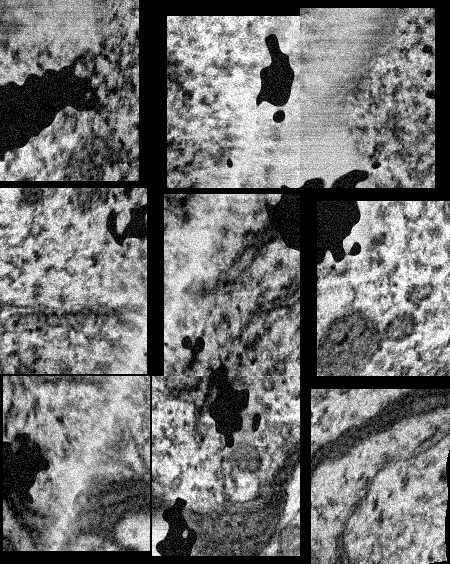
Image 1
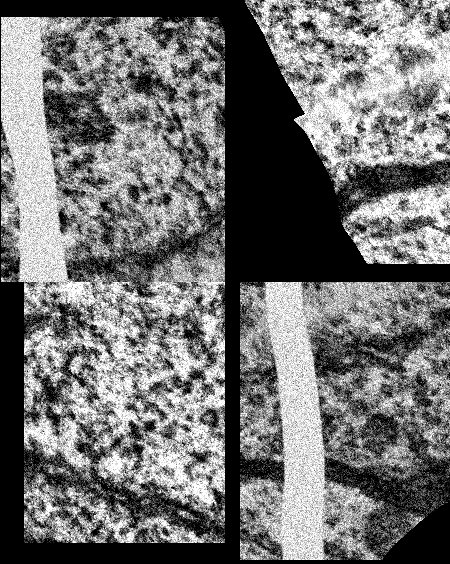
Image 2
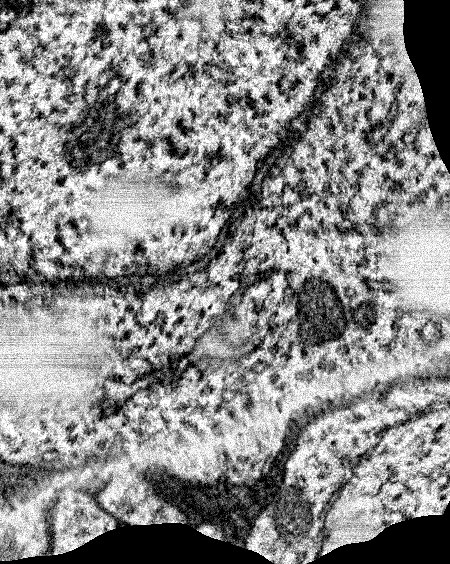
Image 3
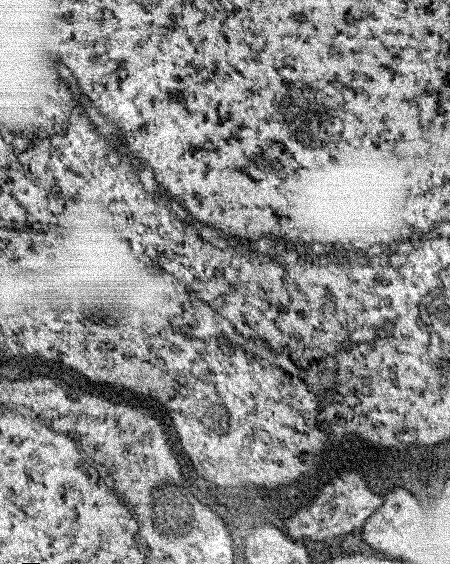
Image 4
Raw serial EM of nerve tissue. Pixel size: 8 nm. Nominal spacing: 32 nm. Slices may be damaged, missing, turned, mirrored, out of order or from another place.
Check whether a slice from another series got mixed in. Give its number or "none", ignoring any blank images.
none

